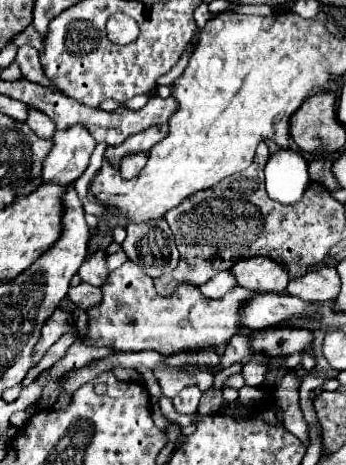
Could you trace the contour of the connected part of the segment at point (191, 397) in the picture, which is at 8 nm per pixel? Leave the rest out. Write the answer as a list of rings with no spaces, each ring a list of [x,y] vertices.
[[[190,386],[190,388],[184,388],[172,402],[174,402],[174,408],[176,412],[180,414],[194,414],[196,408],[198,408],[198,402],[200,402],[200,388],[196,386]]]

